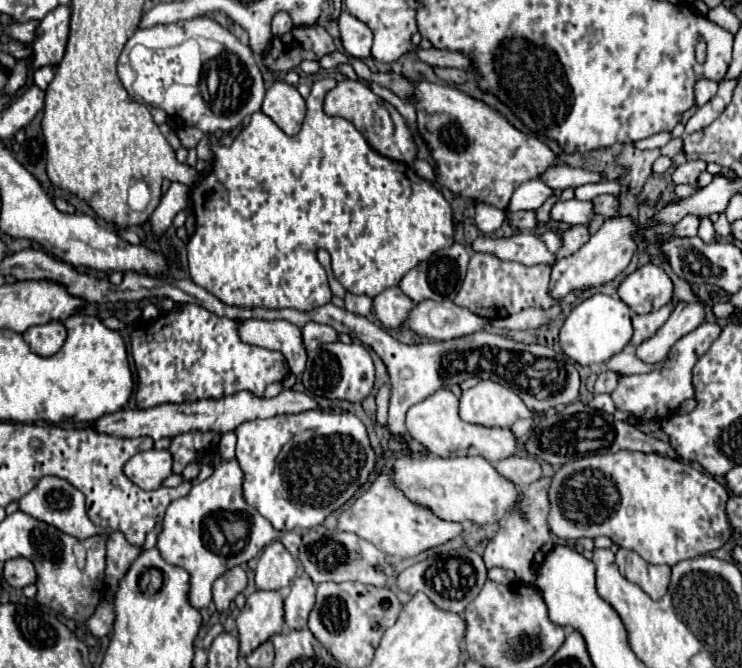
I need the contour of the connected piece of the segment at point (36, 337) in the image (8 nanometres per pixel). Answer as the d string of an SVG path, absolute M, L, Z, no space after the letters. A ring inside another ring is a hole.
M52 321L52 323L46 323L46 325L28 327L22 337L36 355L50 357L50 355L58 353L60 347L64 345L66 329L64 329L64 323Z

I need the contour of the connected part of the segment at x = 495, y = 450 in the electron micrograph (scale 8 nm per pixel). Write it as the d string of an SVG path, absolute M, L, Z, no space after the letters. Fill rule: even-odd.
M438 389L424 401L416 403L416 407L410 407L410 411L406 413L406 429L414 441L440 457L478 455L494 463L514 455L516 451L516 439L510 429L490 429L462 421L458 417L458 397L450 389Z

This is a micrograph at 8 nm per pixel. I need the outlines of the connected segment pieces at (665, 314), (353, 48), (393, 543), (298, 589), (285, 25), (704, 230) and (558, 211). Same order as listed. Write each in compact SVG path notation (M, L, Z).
M668 303L658 311L646 313L646 315L632 315L632 325L634 325L634 335L630 345L638 347L640 343L644 343L648 337L652 337L652 333L656 333L656 329L660 329L660 325L664 325L664 321L668 321L668 317L672 315L672 309L676 307L676 303Z
M342 11L338 17L338 27L340 27L340 39L344 45L344 51L350 53L350 57L358 57L358 59L370 57L372 31L366 23L356 19L348 11Z
M390 473L378 475L376 481L356 499L354 505L350 505L338 519L340 531L352 531L358 537L370 541L380 551L384 551L390 557L414 557L426 549L438 547L462 533L460 523L448 523L438 519L432 511L412 505L402 491L398 491L392 481Z
M298 577L284 599L284 619L290 629L306 629L308 615L316 603L316 585L310 577Z
M280 11L280 13L274 15L274 19L272 19L272 33L274 33L274 35L290 33L292 27L294 27L294 23L292 23L292 17L288 17L288 13Z
M704 217L702 223L700 223L700 229L698 229L698 237L700 237L702 241L710 243L710 241L714 241L714 235L716 235L716 231L714 231L714 227L712 227L710 217Z
M558 201L550 209L550 219L566 225L586 225L592 219L592 203L590 201Z

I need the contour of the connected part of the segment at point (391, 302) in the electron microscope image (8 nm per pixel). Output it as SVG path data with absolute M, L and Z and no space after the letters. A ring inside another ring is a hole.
M388 287L380 295L374 297L374 311L384 327L402 325L414 305L416 303L408 299L398 287Z

